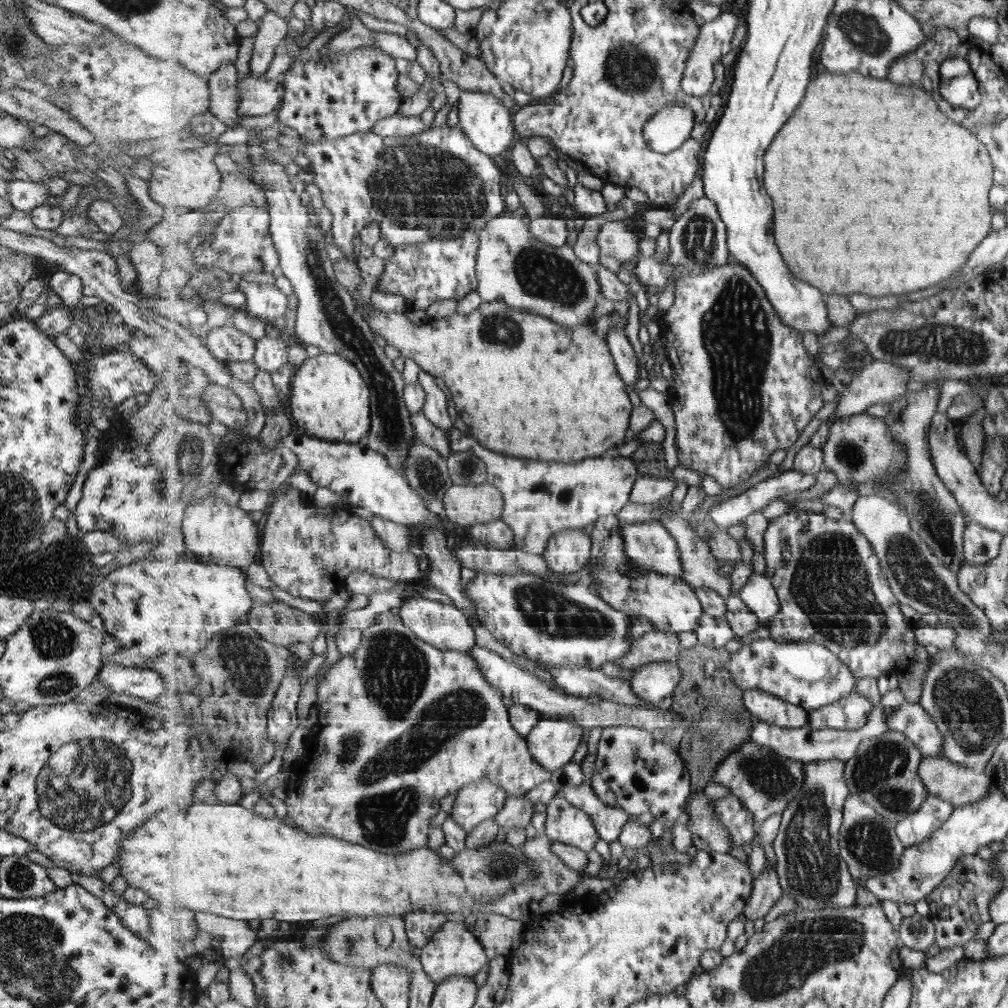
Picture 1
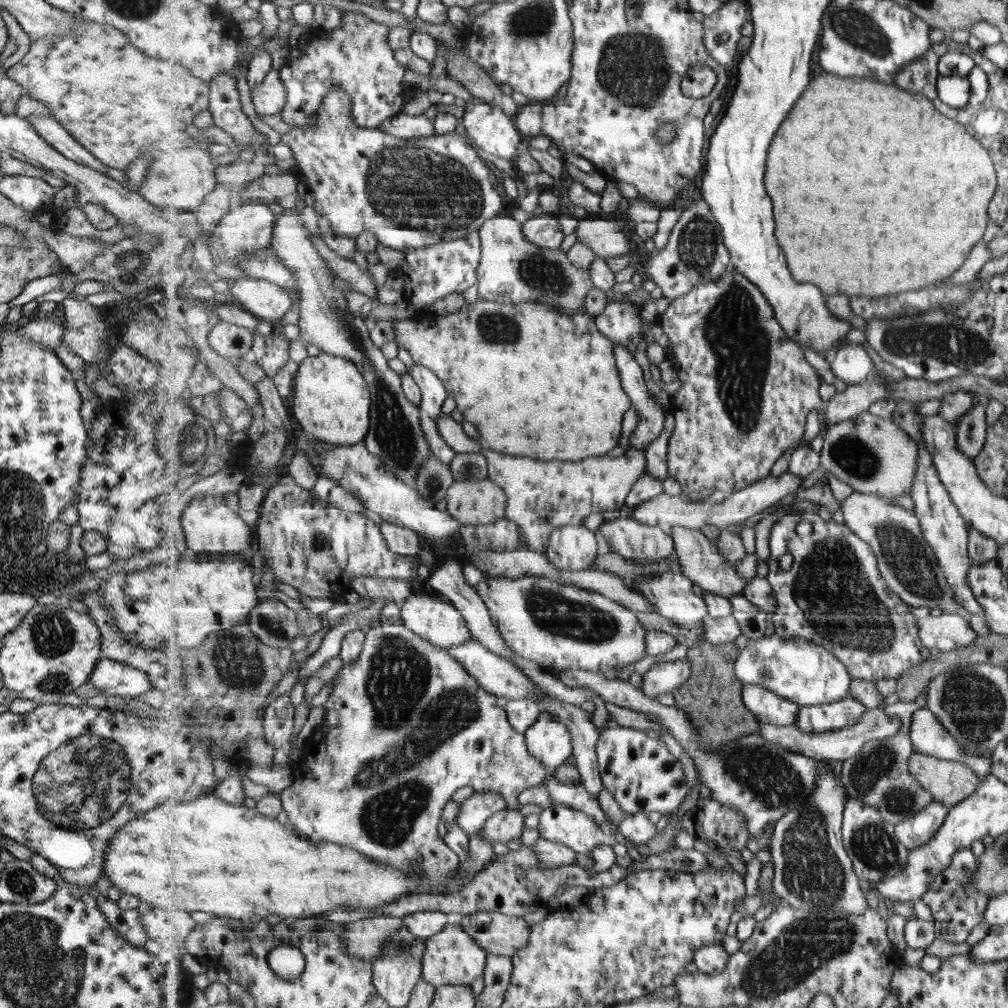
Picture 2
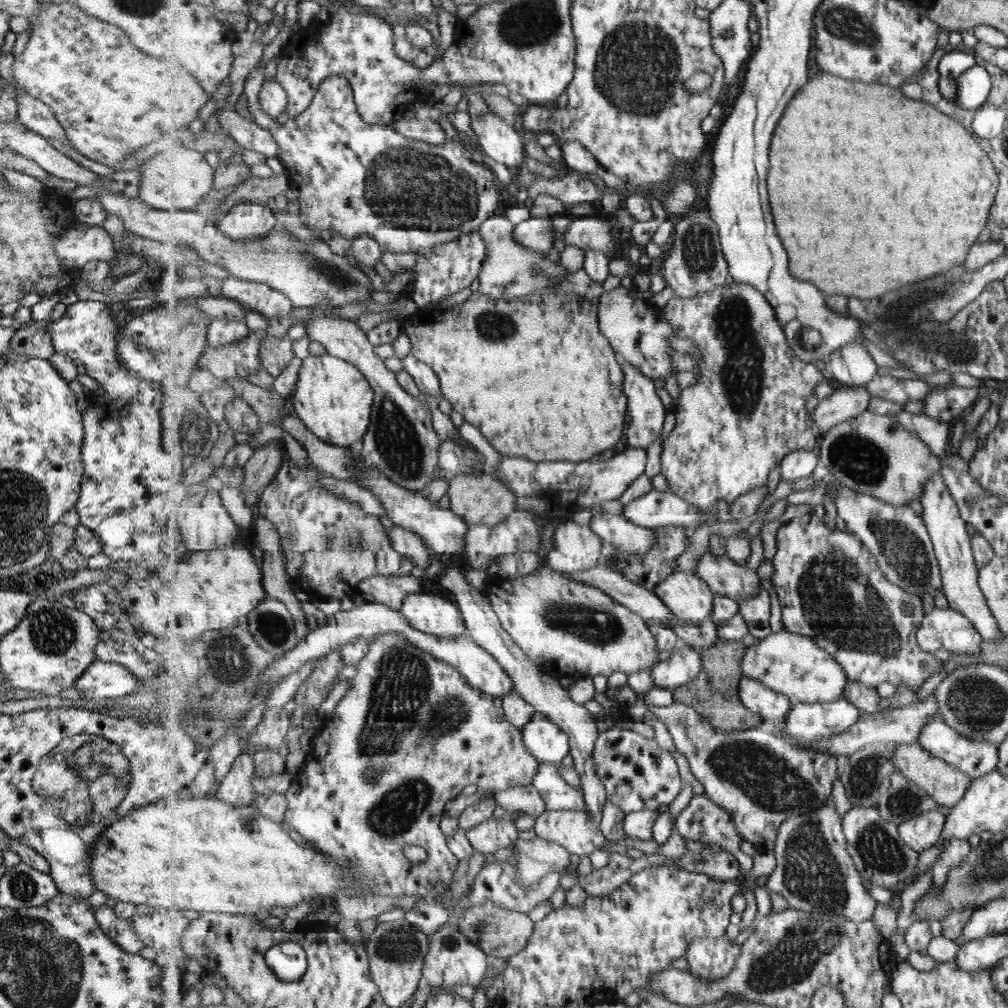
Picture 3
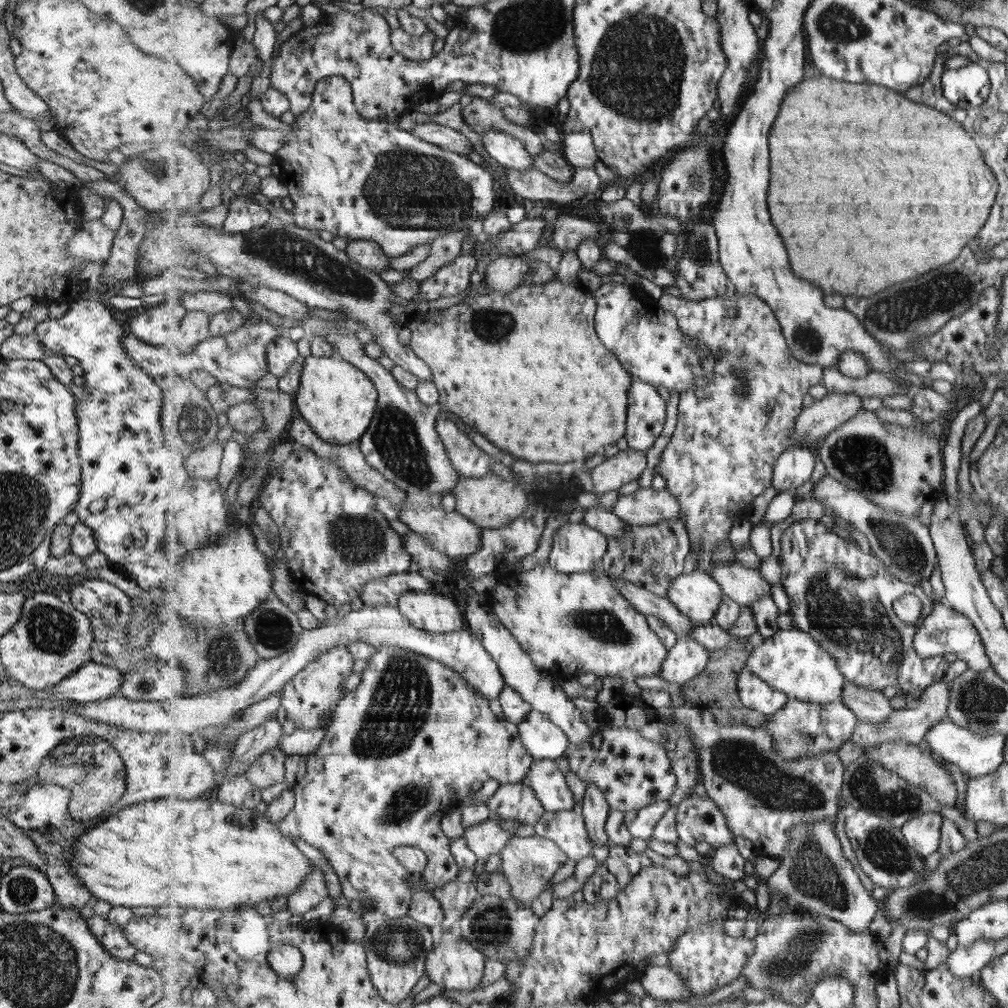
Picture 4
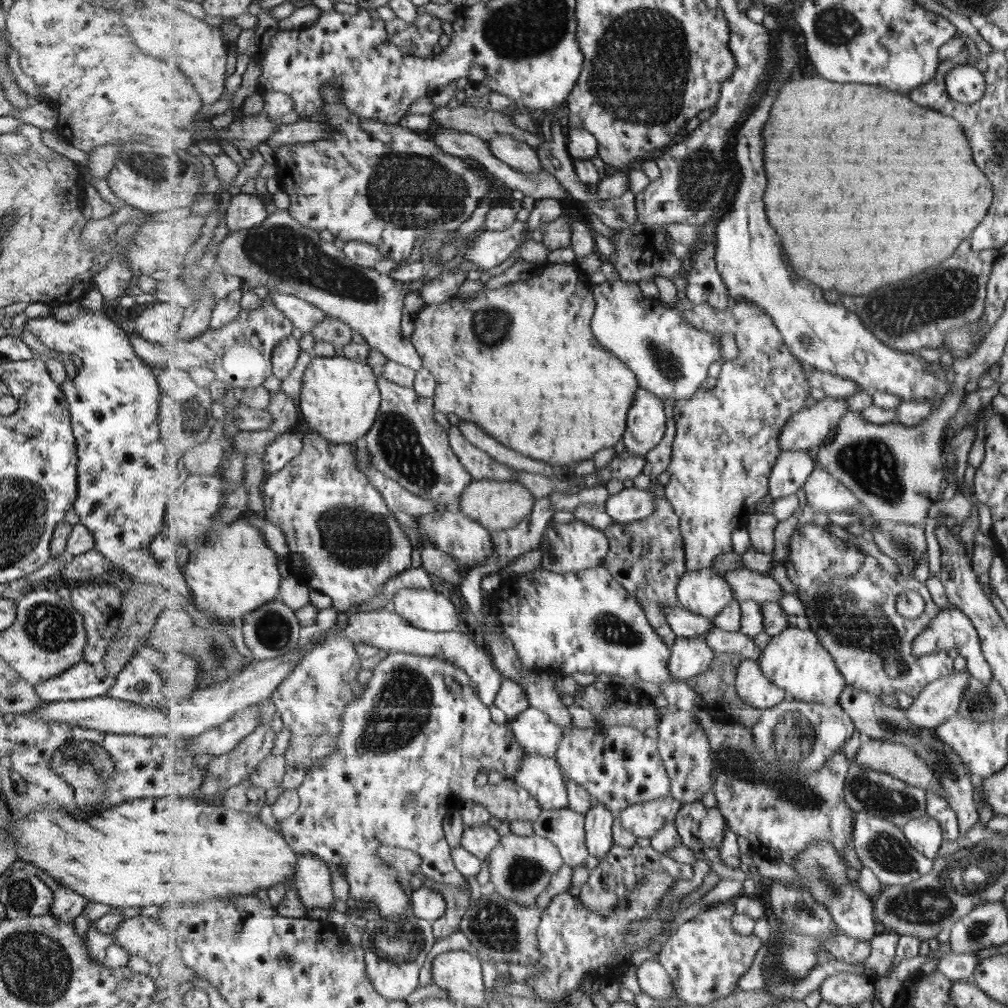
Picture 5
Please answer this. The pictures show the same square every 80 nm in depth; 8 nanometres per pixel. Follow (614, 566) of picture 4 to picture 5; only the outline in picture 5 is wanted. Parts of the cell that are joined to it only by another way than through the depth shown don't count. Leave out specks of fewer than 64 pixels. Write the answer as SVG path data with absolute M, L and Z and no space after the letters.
M672 416L667 422L663 441L643 457L646 463L642 474L649 478L650 486L647 493L656 494L656 509L643 520L622 525L615 524L613 528L607 528L606 536L610 539L610 553L603 564L611 571L615 580L638 599L646 611L651 626L670 647L675 644L678 636L671 628L664 609L680 602L677 585L686 573L686 540L683 539L682 519L674 511L666 495L666 485L659 484L659 474L666 472L671 465L675 438L675 418Z

